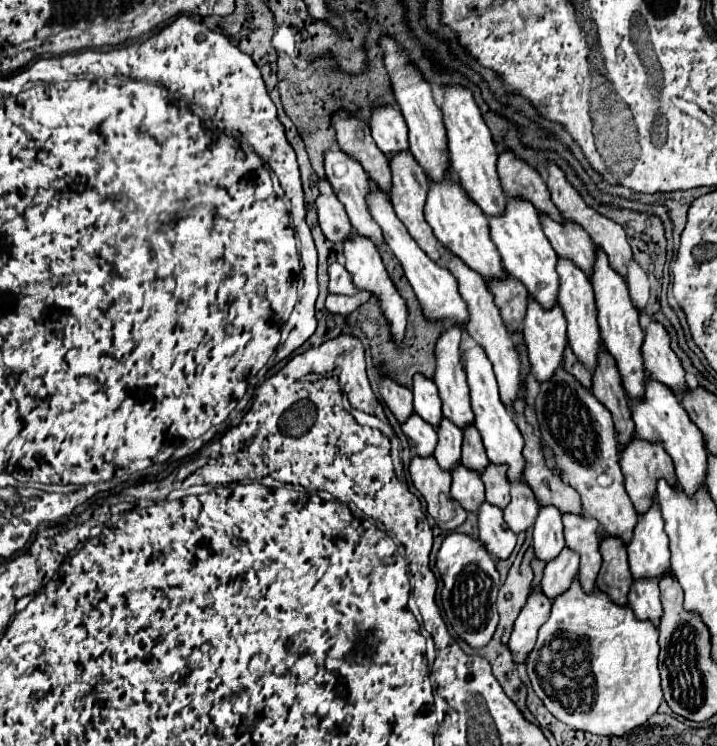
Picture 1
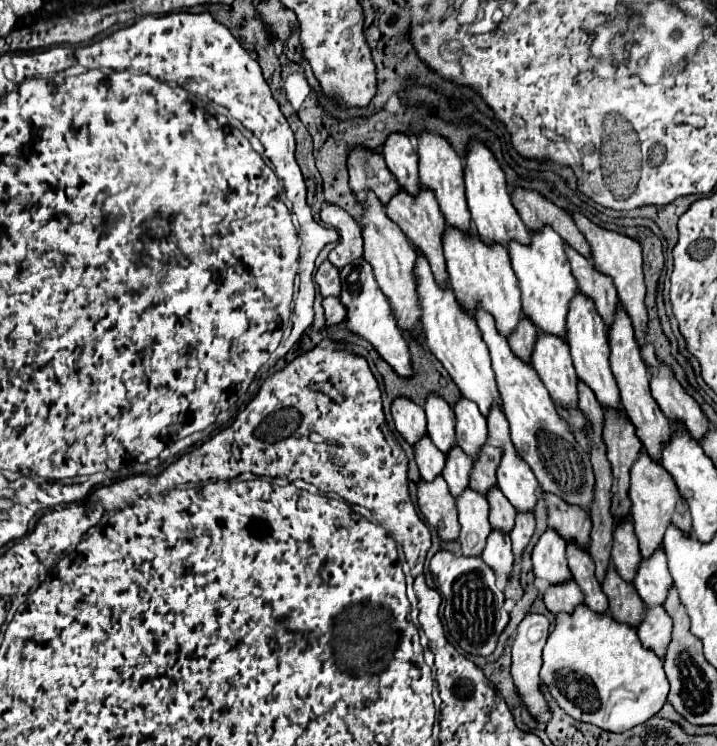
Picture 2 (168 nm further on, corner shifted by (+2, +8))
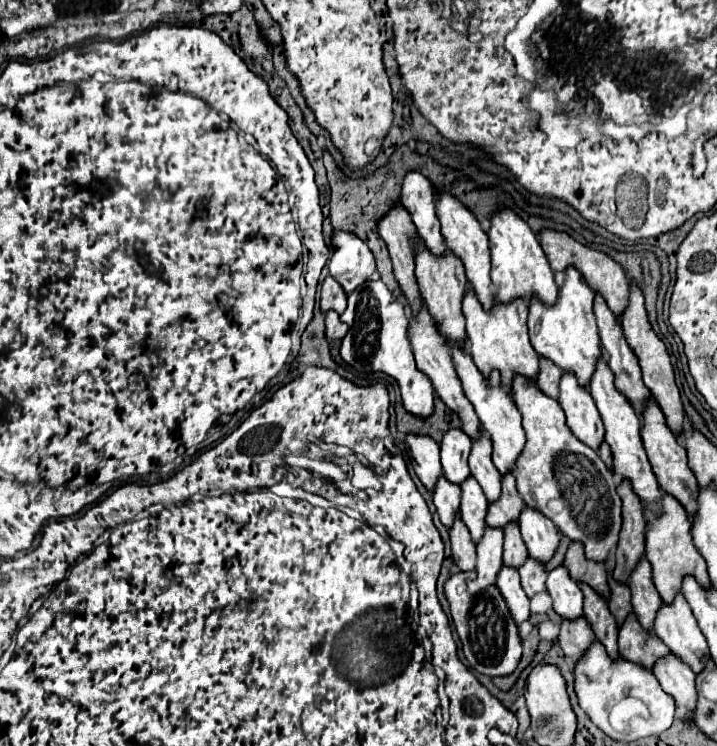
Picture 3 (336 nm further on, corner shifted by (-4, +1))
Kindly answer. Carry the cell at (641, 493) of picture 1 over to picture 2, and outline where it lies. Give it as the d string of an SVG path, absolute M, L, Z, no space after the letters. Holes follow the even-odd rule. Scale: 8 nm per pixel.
M641 452L637 460L631 466L631 488L629 488L629 500L631 500L631 518L635 524L635 536L639 538L641 554L653 554L655 546L663 542L665 528L669 522L677 524L681 530L691 530L691 516L689 506L685 498L679 494L673 476L653 458L649 458L647 452Z

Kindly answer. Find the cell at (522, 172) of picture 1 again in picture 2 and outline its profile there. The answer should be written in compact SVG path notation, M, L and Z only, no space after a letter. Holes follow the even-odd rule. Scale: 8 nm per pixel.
M517 186L511 190L511 202L529 230L549 224L565 242L569 242L569 246L573 246L579 254L591 258L589 244L585 242L585 236L573 224L571 216L559 206L555 206L551 200L547 200L541 192Z

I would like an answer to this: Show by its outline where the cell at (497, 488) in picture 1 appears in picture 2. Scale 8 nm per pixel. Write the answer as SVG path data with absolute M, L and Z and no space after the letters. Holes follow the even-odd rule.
M493 486L487 492L487 502L489 502L489 522L491 526L497 526L499 530L509 532L513 528L513 518L515 518L515 508L513 504L505 498L505 494L499 490L499 486Z

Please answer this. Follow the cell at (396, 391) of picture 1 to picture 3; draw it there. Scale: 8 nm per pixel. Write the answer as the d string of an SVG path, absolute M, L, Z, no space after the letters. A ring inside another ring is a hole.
M409 435L407 437L407 447L409 455L413 461L413 469L423 483L423 487L433 493L435 485L441 477L441 463L439 463L439 445L431 437L419 437L419 435Z

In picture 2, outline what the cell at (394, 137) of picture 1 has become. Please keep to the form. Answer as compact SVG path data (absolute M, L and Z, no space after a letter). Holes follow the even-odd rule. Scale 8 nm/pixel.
M393 132L387 136L387 140L381 146L383 158L387 162L387 168L395 174L399 184L407 188L409 192L419 190L419 178L417 178L417 154L411 146L411 140L403 132Z

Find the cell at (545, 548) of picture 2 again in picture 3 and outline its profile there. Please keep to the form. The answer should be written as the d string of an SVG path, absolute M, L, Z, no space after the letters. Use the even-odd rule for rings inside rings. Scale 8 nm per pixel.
M557 567L549 571L547 591L553 599L553 609L561 619L575 621L583 617L583 593L571 577L567 577L567 569Z

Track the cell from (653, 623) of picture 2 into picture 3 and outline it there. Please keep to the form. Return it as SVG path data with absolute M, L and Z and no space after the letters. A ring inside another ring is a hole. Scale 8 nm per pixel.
M675 655L659 659L653 675L661 683L663 691L673 697L677 707L677 717L685 723L693 723L695 707L697 707L697 689L695 689L695 673L687 669Z

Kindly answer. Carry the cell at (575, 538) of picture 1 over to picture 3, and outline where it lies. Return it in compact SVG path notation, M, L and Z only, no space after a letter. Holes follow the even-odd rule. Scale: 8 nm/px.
M579 585L585 595L585 617L591 625L595 637L605 645L611 659L619 659L619 647L617 647L617 623L615 617L611 617L611 611L607 609L607 603L603 597L599 597L593 589L587 589L587 585Z

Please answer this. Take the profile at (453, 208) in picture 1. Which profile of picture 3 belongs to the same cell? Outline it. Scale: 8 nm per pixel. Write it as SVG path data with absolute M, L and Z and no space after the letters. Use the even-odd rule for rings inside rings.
M469 289L467 297L463 299L463 313L467 319L469 353L477 369L483 373L483 377L489 377L491 371L499 371L501 385L509 395L513 395L511 381L517 375L523 375L535 383L539 375L539 355L529 343L529 333L527 333L529 307L525 301L513 301L511 305L495 305L491 311L485 311L483 305L479 305L473 289Z

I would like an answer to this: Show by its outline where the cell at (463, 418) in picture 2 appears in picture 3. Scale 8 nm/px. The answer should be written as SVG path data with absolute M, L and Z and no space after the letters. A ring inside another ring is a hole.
M481 431L481 437L473 441L469 467L471 467L471 475L481 485L487 501L495 503L501 495L501 477L491 461L491 439L483 431Z

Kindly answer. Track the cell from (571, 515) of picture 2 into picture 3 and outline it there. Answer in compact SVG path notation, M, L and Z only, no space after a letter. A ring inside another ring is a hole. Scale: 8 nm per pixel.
M571 543L571 547L567 549L563 565L569 571L571 579L575 579L577 583L585 583L585 585L593 587L605 601L609 599L611 589L609 589L609 583L607 583L605 565L595 563L595 561L587 561L581 545Z

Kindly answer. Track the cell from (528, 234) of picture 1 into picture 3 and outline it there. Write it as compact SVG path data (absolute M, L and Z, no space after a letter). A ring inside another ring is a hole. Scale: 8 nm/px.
M575 269L565 271L565 281L559 291L559 303L553 305L553 309L547 309L545 305L539 305L539 301L529 303L529 335L531 345L535 351L553 361L563 373L573 373L581 387L589 387L591 377L597 369L597 361L603 355L595 313L593 313L593 301L595 291L589 289L589 285L583 281Z

